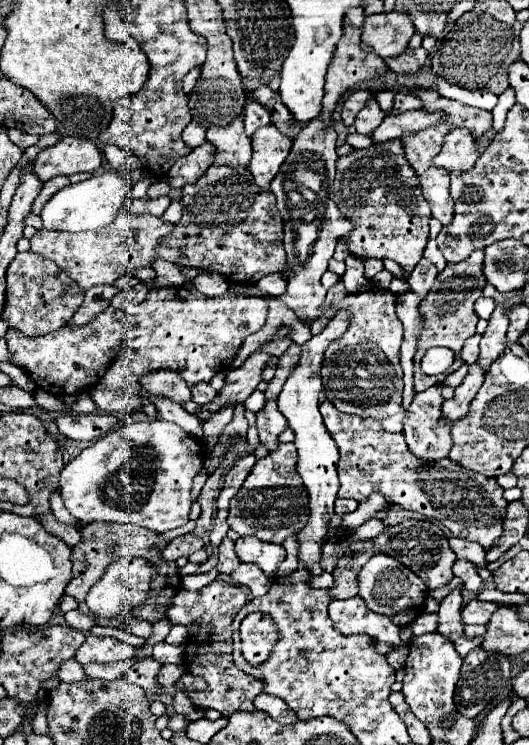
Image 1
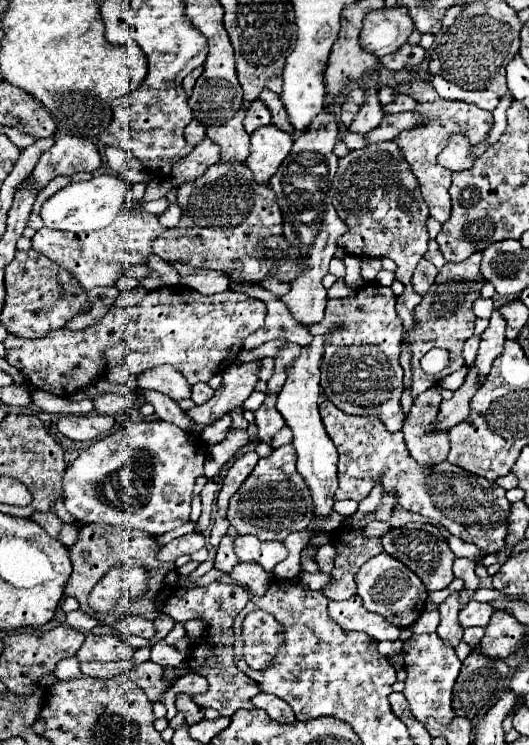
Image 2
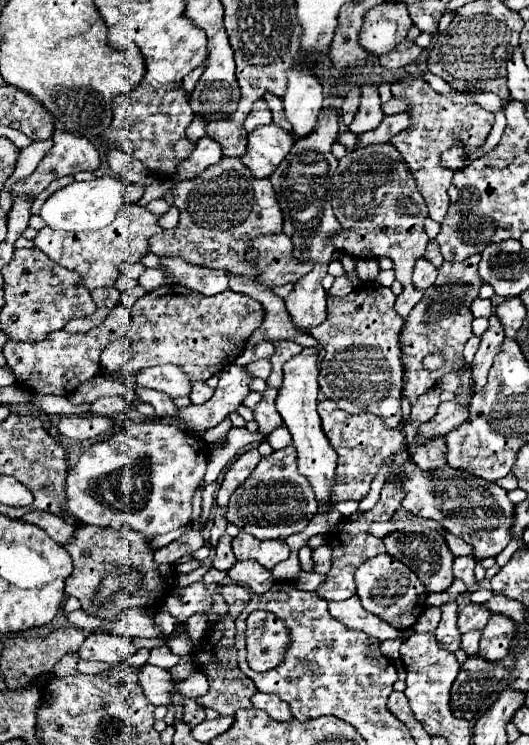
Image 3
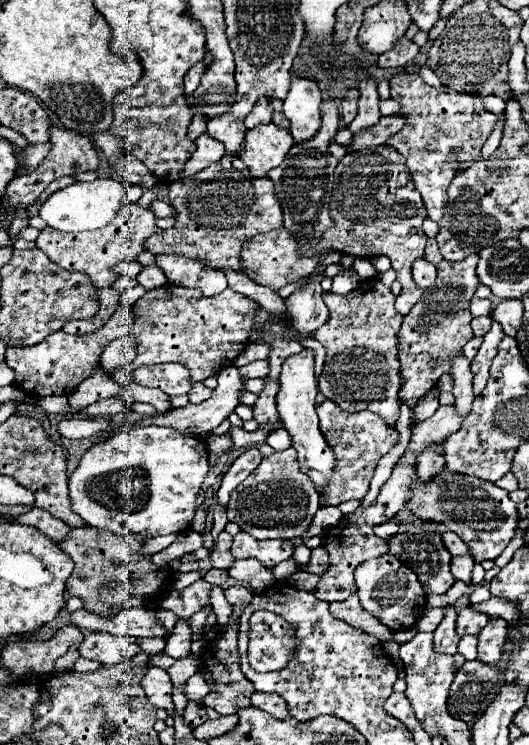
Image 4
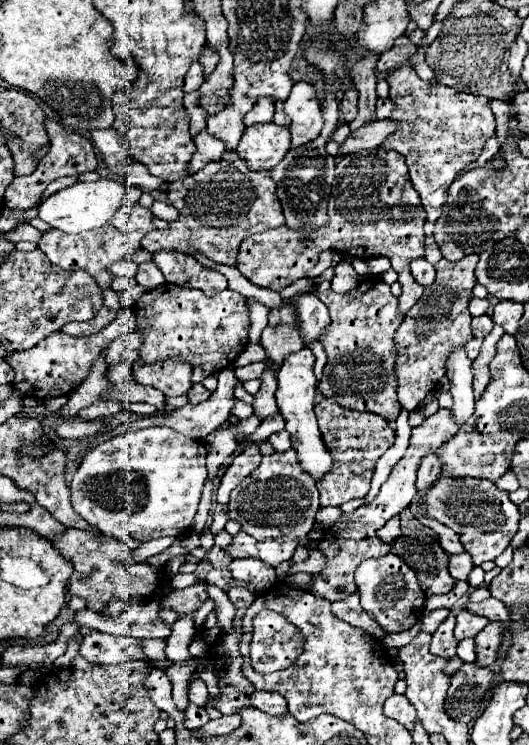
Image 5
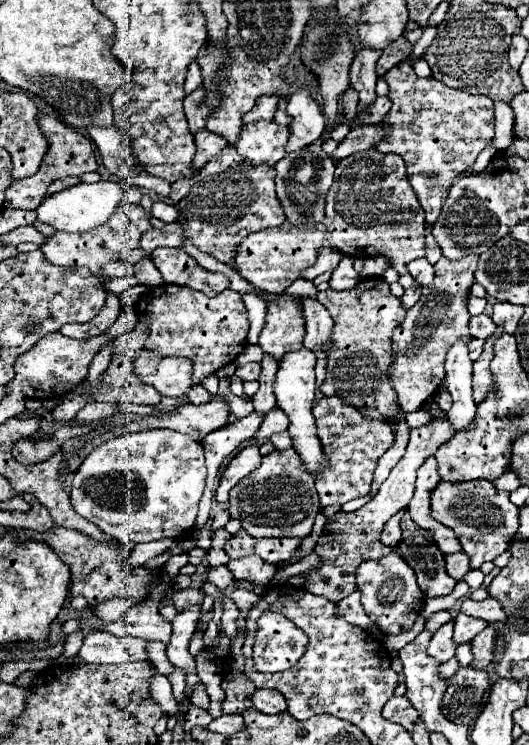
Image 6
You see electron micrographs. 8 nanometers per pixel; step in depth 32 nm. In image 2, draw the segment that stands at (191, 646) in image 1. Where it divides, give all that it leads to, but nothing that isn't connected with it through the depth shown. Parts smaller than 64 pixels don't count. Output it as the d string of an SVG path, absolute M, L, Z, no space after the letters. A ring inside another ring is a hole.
M212 582L208 586L194 586L194 588L178 588L172 592L168 602L164 604L164 612L170 614L176 622L186 622L190 618L202 618L206 622L204 634L194 640L190 654L188 654L188 664L192 672L202 674L210 688L206 694L196 694L192 700L200 708L214 708L220 712L220 716L232 716L240 708L254 708L252 698L260 692L258 684L244 676L234 664L234 648L226 646L224 640L234 640L228 630L234 630L234 614L238 614L250 600L250 594L246 588L240 588L238 584L224 584L224 582Z

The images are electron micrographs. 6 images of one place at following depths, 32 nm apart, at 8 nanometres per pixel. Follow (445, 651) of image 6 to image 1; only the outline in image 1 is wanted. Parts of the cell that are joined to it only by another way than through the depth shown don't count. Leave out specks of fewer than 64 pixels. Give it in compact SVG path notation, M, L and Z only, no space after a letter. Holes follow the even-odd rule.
M462 588L452 590L442 602L440 602L440 622L438 622L438 632L448 640L448 642L456 642L462 634L464 634L464 626L460 624L460 608L462 608L462 596L460 596Z

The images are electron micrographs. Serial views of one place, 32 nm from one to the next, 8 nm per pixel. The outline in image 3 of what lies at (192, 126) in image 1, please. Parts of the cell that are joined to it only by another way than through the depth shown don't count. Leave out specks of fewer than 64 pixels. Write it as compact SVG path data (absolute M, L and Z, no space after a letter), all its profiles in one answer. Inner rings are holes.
M194 118L194 120L190 122L188 130L186 130L188 140L196 142L196 140L200 140L200 136L204 136L204 134L206 134L206 122L204 122L202 118Z

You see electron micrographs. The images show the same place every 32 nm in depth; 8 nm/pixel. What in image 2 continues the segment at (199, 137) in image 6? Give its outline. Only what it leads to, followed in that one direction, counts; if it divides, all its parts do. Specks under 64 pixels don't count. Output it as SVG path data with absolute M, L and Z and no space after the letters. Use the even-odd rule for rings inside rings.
M208 138L202 140L184 160L176 164L176 168L172 168L172 184L178 186L182 182L196 180L208 166L218 164L218 160L220 160L220 146Z

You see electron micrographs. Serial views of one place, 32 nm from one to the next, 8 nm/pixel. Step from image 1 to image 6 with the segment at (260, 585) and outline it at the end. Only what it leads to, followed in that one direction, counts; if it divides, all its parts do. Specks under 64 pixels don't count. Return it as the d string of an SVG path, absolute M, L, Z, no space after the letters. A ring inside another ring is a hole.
M244 556L238 560L230 560L228 570L234 574L236 580L248 580L252 584L270 586L270 580L276 574L276 566L264 562L260 556Z

